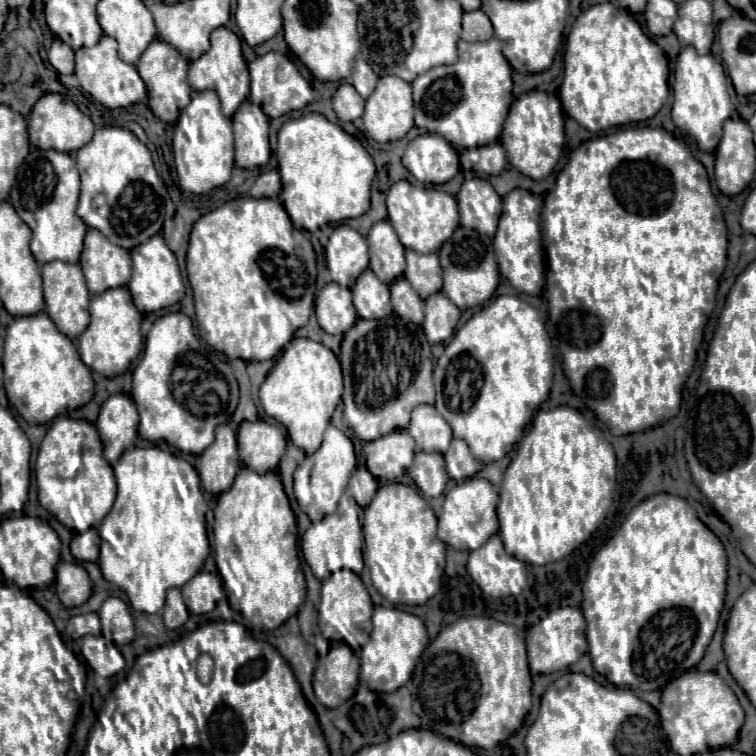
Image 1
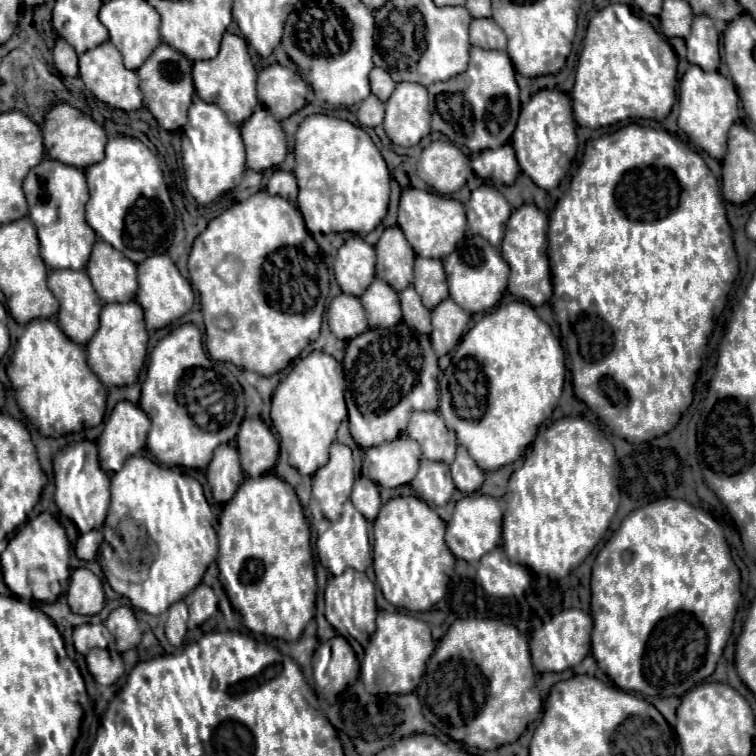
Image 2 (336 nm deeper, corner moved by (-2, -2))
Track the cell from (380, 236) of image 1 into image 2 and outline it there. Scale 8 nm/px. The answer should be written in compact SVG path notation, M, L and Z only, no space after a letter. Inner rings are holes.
M388 227L376 243L376 277L386 281L392 289L402 291L412 283L414 253L400 227Z

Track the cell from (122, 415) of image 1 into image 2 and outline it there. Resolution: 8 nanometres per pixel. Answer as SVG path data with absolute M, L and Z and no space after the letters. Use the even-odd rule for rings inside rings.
M120 401L112 409L104 431L96 441L100 467L106 473L116 473L122 469L124 461L142 451L146 445L148 429L150 421L146 413L130 401Z

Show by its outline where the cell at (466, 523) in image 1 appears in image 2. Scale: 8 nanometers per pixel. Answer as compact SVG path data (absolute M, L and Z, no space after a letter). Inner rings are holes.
M466 495L456 503L452 521L446 527L446 545L454 557L464 561L478 561L484 553L490 553L500 545L500 525L502 525L502 507L490 495Z

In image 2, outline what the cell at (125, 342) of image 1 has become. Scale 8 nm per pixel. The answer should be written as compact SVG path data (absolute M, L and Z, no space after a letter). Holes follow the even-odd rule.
M136 301L104 305L100 313L100 329L86 345L88 365L108 387L132 385L138 379L140 369L144 367L146 345L148 345L148 333L144 325L144 311L140 309L140 305L136 305Z

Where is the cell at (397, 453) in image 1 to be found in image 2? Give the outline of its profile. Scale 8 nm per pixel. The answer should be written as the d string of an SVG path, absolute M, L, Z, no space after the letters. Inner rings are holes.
M400 435L390 443L368 449L364 453L362 473L372 477L380 487L398 487L414 479L420 457L420 445L408 435Z

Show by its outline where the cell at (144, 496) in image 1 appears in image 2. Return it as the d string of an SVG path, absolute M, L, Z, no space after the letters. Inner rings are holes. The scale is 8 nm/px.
M134 455L124 463L120 473L112 475L110 493L112 499L100 546L105 577L112 589L132 601L136 609L160 615L172 605L172 601L184 599L202 581L204 571L218 555L218 539L212 525L214 515L202 485L187 473L154 463L148 457Z

